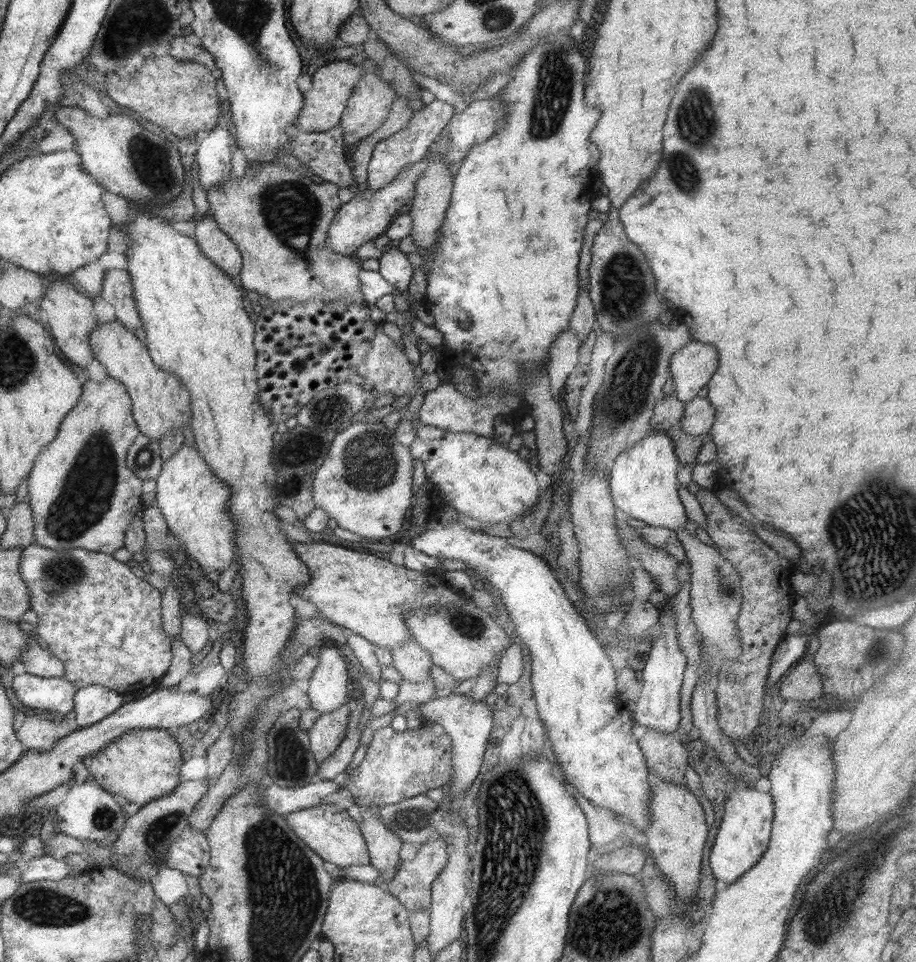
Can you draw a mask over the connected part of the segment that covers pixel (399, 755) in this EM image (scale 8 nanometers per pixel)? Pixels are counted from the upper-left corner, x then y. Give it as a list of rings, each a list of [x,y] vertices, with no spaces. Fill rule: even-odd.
[[[438,724],[422,725],[421,728],[403,732],[394,731],[391,725],[387,725],[374,732],[366,757],[356,771],[347,768],[339,779],[339,785],[342,790],[352,794],[354,802],[363,810],[370,806],[393,805],[424,795],[432,788],[444,789],[448,786],[453,774],[452,755],[452,738]]]

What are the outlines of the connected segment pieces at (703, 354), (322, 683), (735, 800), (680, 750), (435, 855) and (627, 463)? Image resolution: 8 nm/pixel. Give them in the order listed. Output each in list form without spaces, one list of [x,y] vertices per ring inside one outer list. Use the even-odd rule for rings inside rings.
[[[691,340],[684,348],[676,350],[670,358],[675,394],[682,402],[698,397],[698,392],[708,384],[719,364],[716,347],[710,343]]]
[[[324,643],[316,653],[318,663],[308,688],[311,708],[320,714],[340,708],[348,700],[351,667],[339,647]]]
[[[743,785],[734,788],[726,801],[723,821],[710,855],[710,866],[716,880],[732,884],[760,861],[770,845],[774,809],[770,792],[764,793]]]
[[[648,728],[639,740],[639,745],[642,754],[646,756],[651,779],[682,785],[688,789],[685,773],[689,765],[689,754],[681,741],[672,736],[672,733]]]
[[[442,838],[433,839],[419,846],[417,856],[402,863],[396,876],[385,888],[409,911],[430,911],[432,883],[446,867],[449,846]]]
[[[650,430],[646,438],[624,449],[608,472],[609,485],[615,506],[628,516],[655,527],[676,530],[676,527],[692,528],[684,505],[678,494],[676,478],[680,462],[674,453],[672,437],[662,431]]]

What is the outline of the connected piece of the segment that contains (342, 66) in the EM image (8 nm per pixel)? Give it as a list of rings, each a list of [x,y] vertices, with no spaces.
[[[329,60],[312,75],[312,89],[304,92],[304,107],[298,115],[296,128],[299,133],[317,133],[328,131],[341,122],[354,87],[360,81],[362,67],[349,61]]]

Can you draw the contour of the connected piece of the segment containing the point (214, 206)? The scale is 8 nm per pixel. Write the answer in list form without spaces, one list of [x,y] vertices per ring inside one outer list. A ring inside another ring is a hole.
[[[275,162],[261,166],[249,165],[242,177],[232,174],[221,186],[208,189],[208,215],[234,241],[243,258],[241,278],[244,289],[258,292],[260,296],[269,298],[270,302],[282,299],[308,301],[312,298],[334,301],[338,297],[346,297],[352,303],[364,307],[370,317],[370,308],[364,300],[358,279],[363,270],[361,263],[352,260],[349,255],[336,254],[328,248],[328,229],[338,208],[343,206],[338,190],[336,184],[319,181]]]

